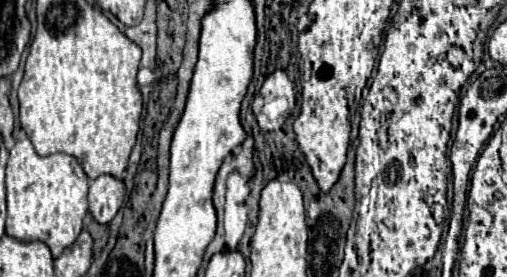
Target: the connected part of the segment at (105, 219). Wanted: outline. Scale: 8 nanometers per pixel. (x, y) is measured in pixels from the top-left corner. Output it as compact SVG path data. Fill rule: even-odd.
M102 175L90 183L90 213L100 225L108 225L124 203L124 183L110 175Z

